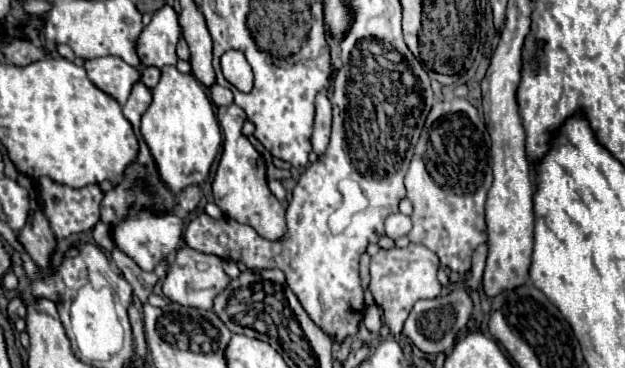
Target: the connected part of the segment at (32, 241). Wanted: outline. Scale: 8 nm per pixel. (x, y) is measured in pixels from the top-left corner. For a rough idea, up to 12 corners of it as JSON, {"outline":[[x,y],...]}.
{"outline":[[42,210],[18,230],[18,242],[42,270],[56,242]]}

